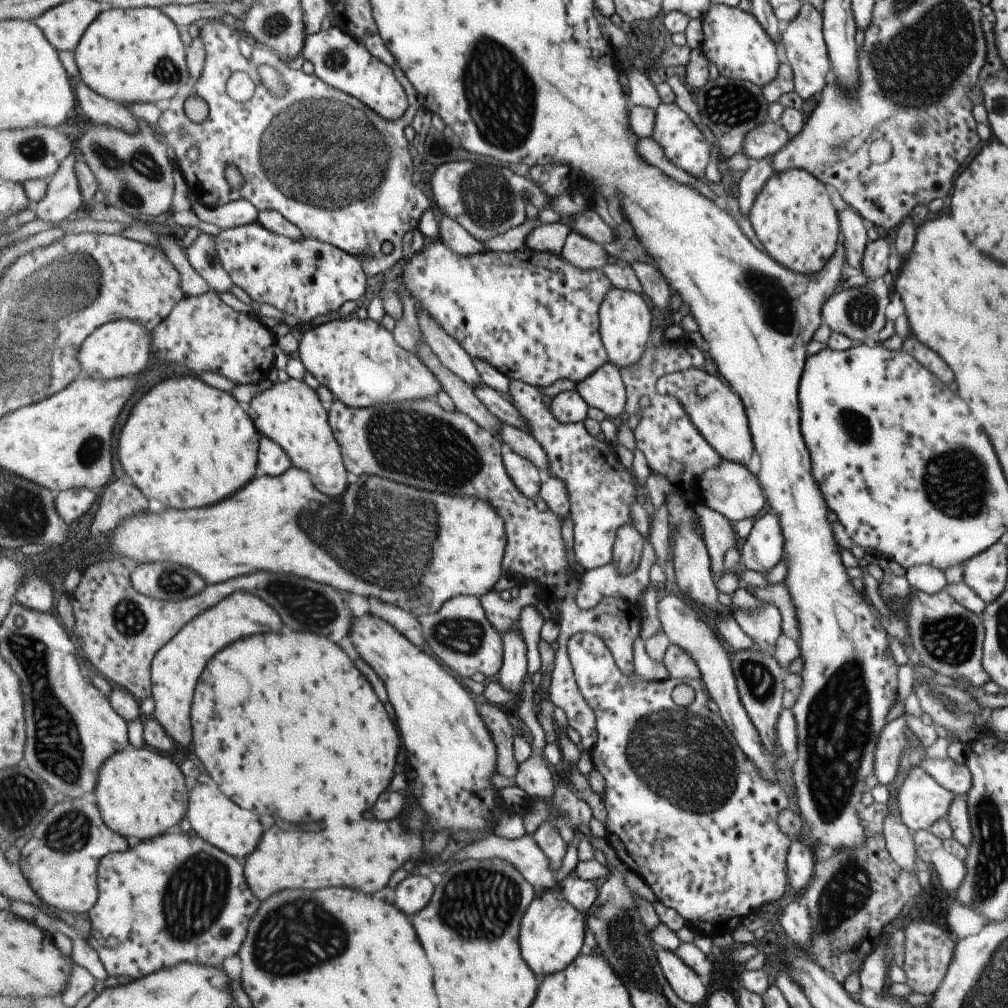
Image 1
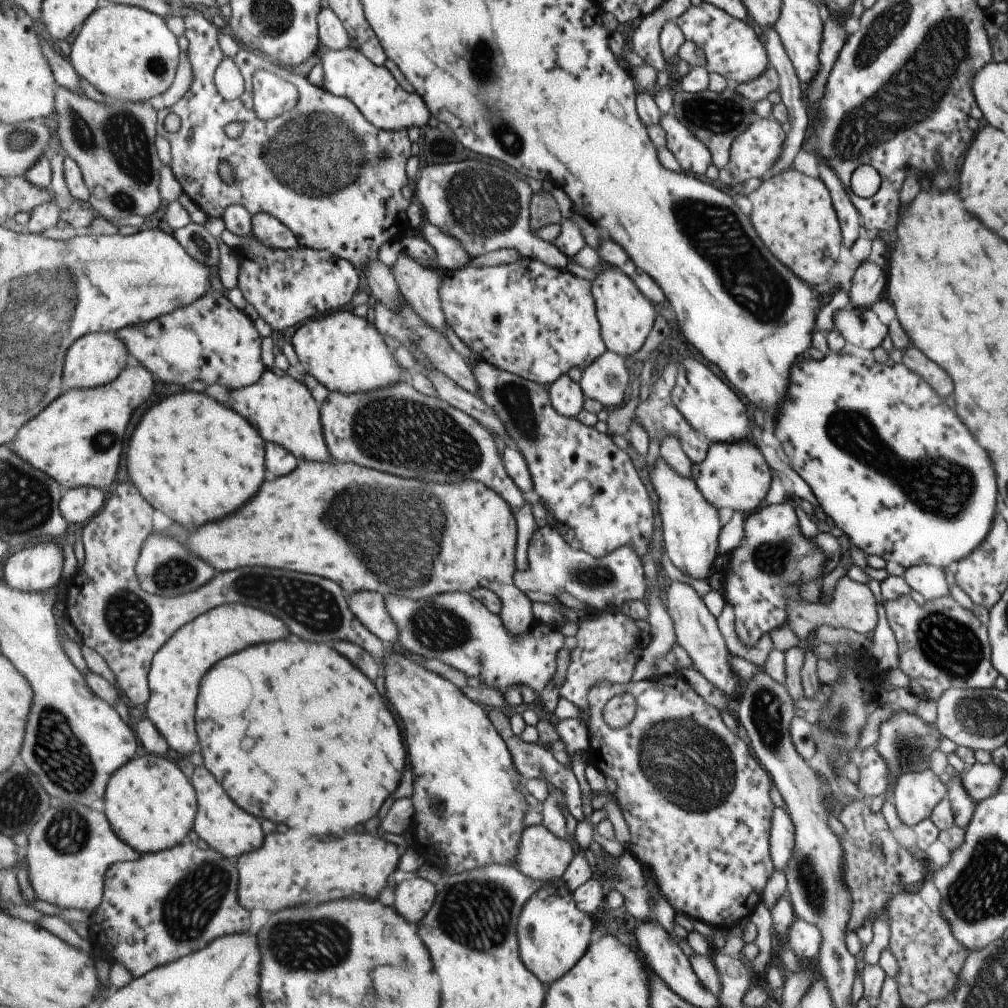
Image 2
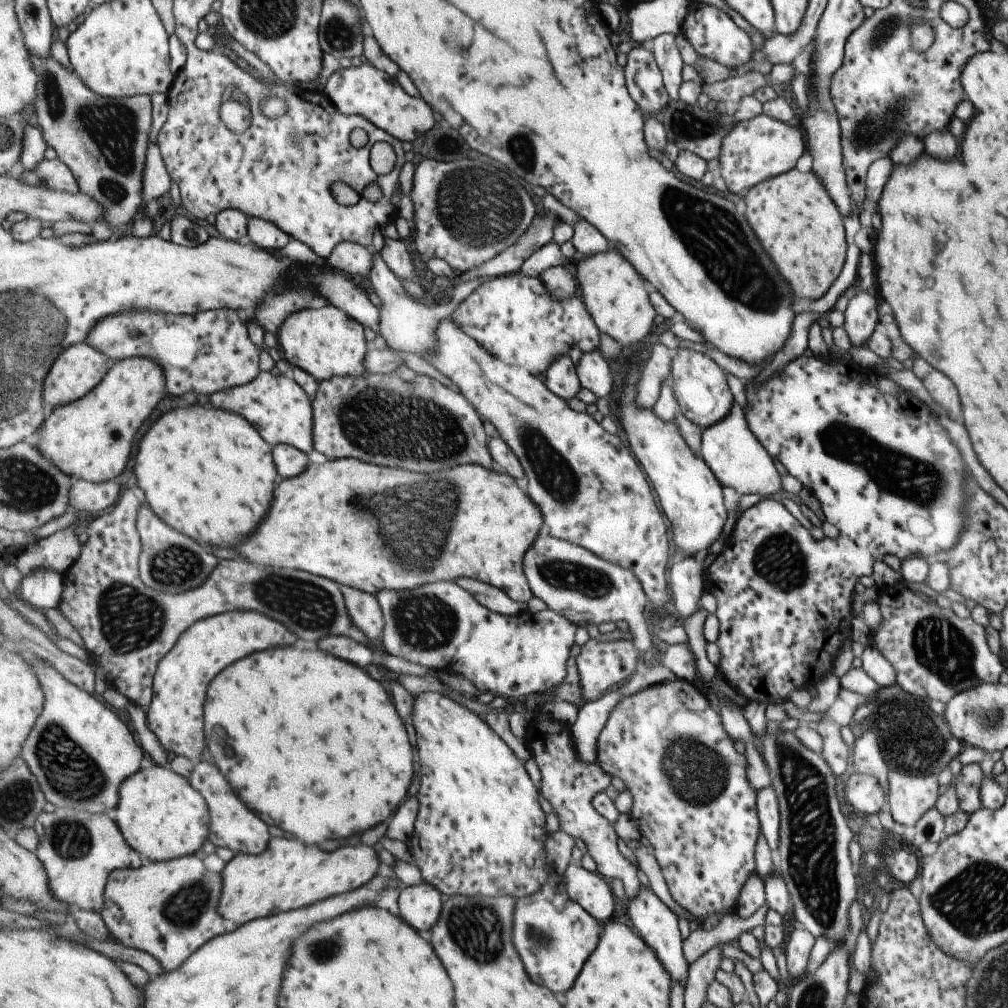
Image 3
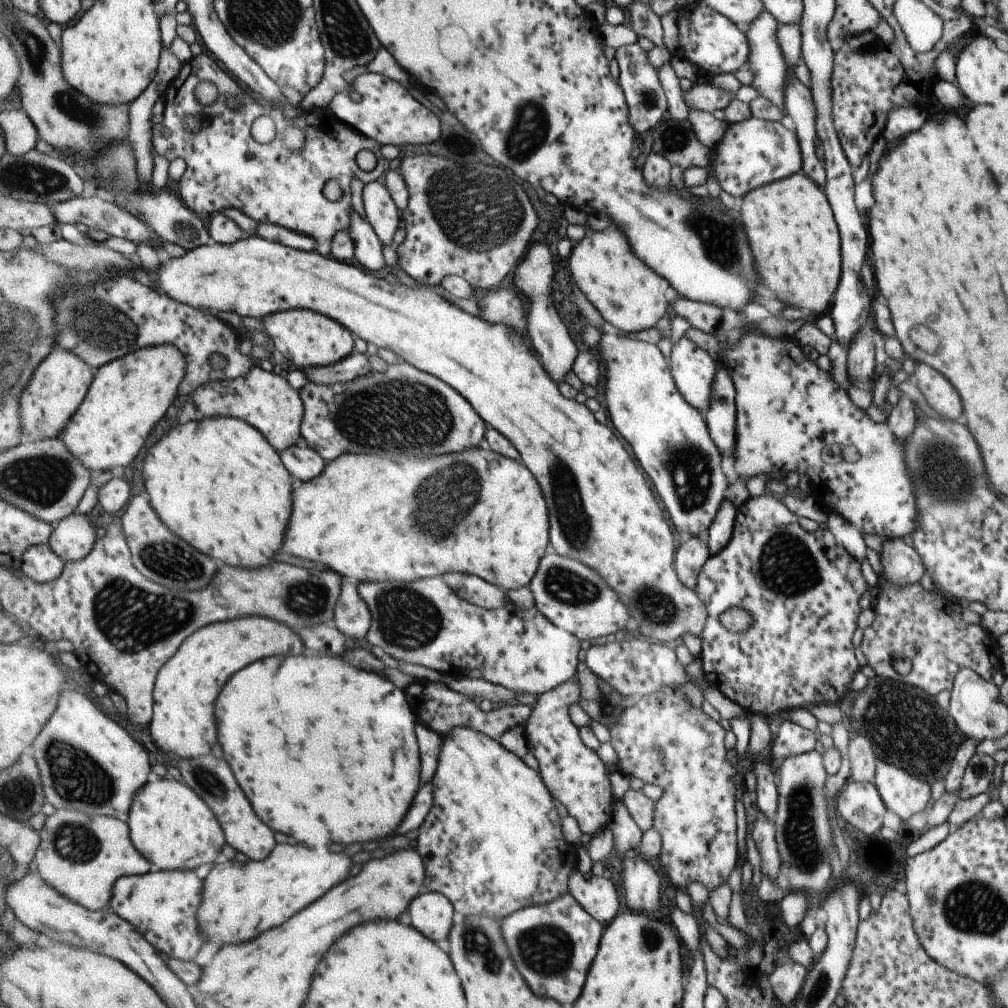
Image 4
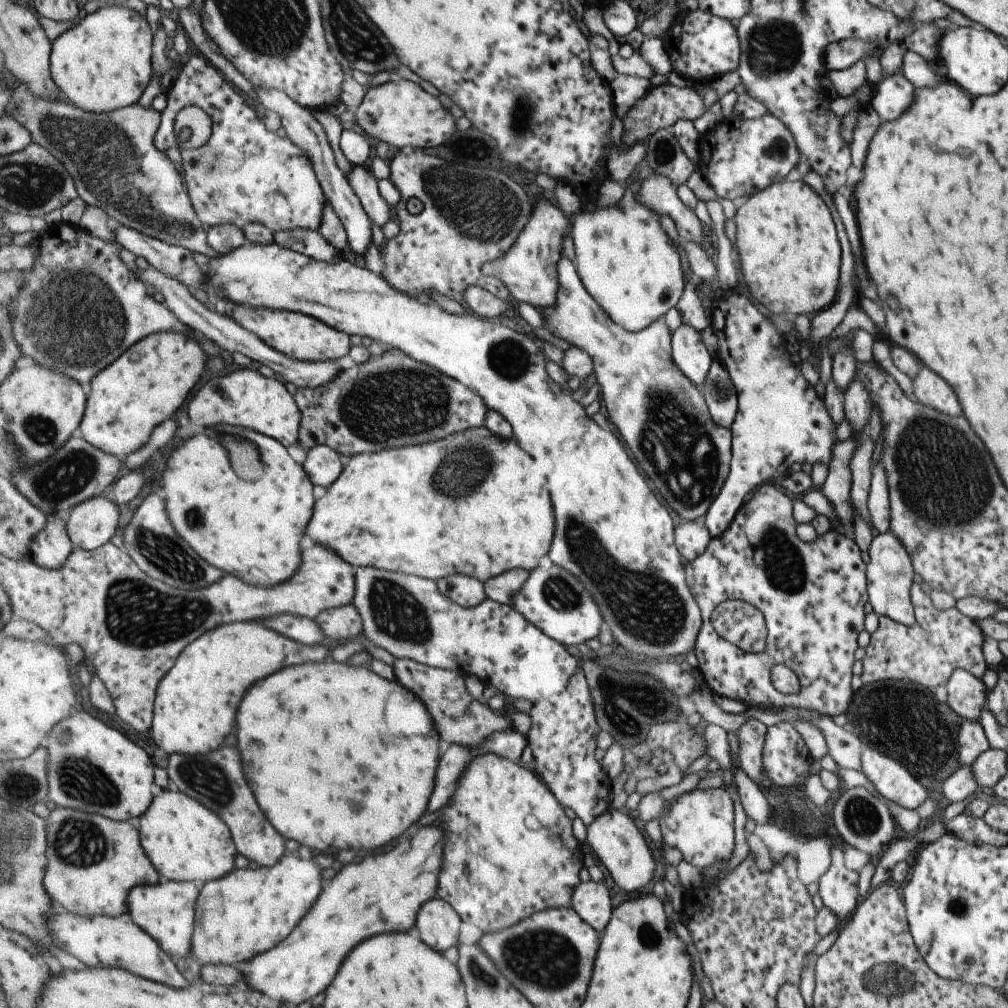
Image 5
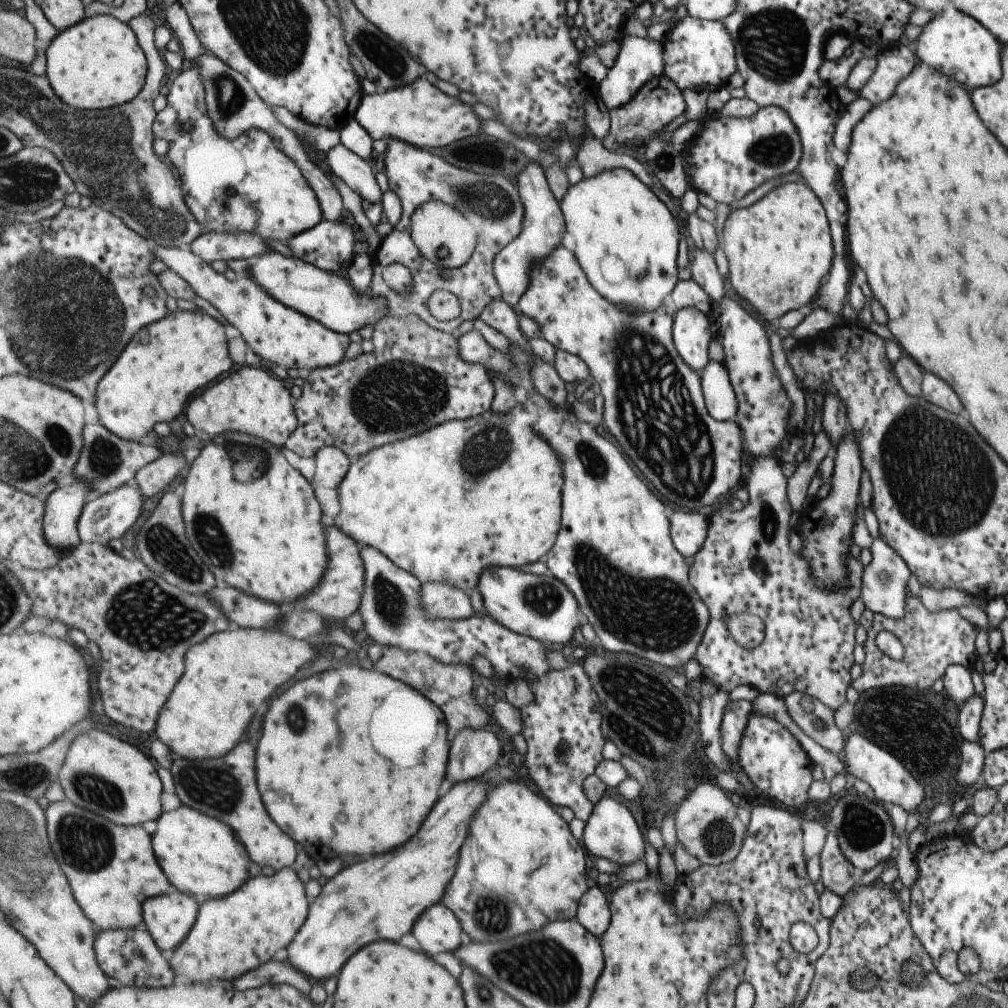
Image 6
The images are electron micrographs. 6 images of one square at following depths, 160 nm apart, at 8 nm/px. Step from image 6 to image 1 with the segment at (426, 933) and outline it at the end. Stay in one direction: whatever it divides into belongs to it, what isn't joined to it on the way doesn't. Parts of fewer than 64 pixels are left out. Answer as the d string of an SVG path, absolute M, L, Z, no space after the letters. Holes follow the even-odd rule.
M409 875L397 884L397 902L403 912L417 914L431 903L431 898L436 892L436 886L426 876Z

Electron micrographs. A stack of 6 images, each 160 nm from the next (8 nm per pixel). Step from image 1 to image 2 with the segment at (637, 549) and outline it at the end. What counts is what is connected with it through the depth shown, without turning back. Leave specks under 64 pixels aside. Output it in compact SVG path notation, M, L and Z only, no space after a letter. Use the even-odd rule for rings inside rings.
M552 524L539 527L533 533L526 562L528 567L520 567L515 576L517 586L525 592L545 592L554 597L567 592L597 612L619 610L629 600L643 600L647 596L647 577L635 549L621 547L611 555L597 558L574 549Z

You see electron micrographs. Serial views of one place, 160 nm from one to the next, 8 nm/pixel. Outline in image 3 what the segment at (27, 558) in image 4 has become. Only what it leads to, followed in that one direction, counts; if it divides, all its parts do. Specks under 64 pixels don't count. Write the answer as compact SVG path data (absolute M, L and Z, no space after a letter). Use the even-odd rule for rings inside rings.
M36 568L16 582L22 599L38 611L59 606L64 591L64 576L54 568Z

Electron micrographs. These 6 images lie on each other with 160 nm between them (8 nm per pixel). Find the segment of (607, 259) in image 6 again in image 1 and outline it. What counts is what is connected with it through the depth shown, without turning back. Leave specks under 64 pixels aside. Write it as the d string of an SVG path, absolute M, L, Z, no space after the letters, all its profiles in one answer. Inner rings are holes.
M615 286L611 287L600 308L600 329L610 361L621 370L638 363L644 355L647 340L653 332L653 324L653 314L641 294Z

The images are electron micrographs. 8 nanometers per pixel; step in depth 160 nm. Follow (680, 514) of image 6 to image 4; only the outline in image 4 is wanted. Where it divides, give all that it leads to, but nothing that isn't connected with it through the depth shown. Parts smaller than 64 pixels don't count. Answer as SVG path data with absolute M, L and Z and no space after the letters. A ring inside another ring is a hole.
M697 535L684 537L677 551L676 565L680 579L689 588L697 586L699 573L711 555L708 542Z

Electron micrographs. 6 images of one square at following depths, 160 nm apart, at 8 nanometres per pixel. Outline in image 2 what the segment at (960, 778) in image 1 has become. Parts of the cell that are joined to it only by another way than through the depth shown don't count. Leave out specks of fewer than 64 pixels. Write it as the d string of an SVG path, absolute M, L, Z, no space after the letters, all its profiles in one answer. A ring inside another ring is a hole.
M974 763L969 770L966 768L961 772L960 777L966 793L976 804L992 797L1000 787L1004 772L994 763Z

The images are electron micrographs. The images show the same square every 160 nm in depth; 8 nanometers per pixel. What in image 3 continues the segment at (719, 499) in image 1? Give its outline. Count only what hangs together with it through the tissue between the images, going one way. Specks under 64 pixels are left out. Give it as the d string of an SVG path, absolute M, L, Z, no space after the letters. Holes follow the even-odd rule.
M735 403L726 419L704 429L701 454L723 486L730 486L740 495L758 494L762 498L779 497L782 490L780 474L767 451L761 444L757 444L741 412L741 406Z

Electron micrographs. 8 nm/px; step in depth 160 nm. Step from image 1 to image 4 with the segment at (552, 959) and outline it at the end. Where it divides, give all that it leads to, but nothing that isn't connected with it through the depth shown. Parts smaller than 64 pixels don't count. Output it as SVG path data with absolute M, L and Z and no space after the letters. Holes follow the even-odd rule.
M567 893L551 903L525 908L517 912L517 916L505 920L503 936L517 968L521 968L521 974L533 992L575 1004L583 994L585 980L600 950L605 929L571 893Z

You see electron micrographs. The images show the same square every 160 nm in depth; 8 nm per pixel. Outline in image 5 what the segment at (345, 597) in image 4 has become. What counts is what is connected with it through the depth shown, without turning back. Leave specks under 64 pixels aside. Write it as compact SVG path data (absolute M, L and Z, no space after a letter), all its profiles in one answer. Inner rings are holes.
M354 603L331 611L323 611L314 620L324 635L333 640L350 641L364 632L361 613Z

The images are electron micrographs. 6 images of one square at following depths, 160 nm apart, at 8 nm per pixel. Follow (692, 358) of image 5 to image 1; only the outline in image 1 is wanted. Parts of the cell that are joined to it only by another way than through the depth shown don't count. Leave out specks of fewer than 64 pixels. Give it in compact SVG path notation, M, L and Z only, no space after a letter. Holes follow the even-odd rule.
M691 367L687 370L662 376L658 380L658 391L662 395L675 397L684 404L693 424L699 432L717 449L723 459L745 465L753 452L751 435L747 428L747 417L741 406L741 398L727 386L719 376L713 376L704 369Z

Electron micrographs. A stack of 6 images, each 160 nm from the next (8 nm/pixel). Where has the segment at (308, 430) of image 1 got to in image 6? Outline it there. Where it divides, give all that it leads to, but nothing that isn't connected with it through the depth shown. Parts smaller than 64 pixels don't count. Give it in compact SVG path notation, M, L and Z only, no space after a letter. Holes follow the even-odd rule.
M245 364L240 370L207 388L201 396L193 398L187 408L189 422L207 434L219 436L225 432L246 433L267 440L281 448L299 428L295 400L291 397L290 382L280 379L261 368Z

